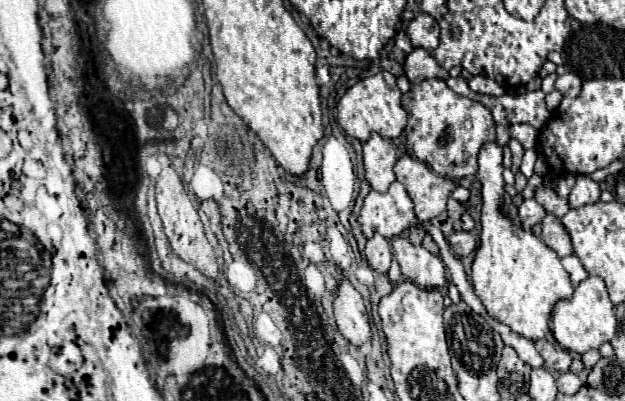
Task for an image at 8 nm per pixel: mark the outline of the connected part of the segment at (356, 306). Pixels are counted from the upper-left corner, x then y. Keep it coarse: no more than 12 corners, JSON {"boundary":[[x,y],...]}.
{"boundary":[[342,281],[334,299],[338,331],[356,347],[372,343],[362,295]]}

